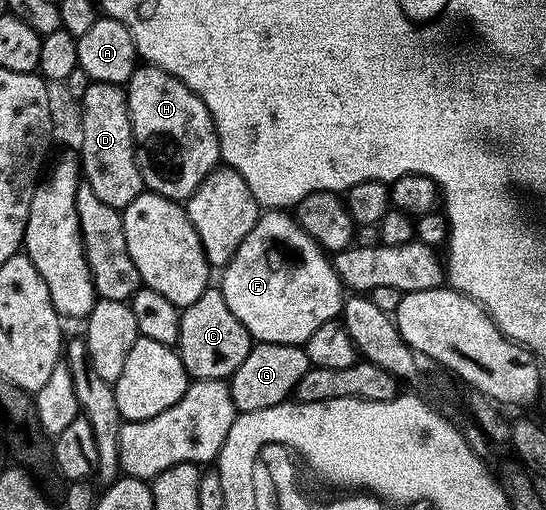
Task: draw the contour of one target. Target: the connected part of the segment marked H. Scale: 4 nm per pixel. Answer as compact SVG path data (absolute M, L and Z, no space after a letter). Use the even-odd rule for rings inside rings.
M156 67L134 68L127 81L127 100L129 122L133 128L137 151L137 164L141 170L144 188L150 193L170 197L172 201L178 203L188 202L193 194L195 183L200 182L206 175L212 174L221 161L221 142L217 136L213 117L209 114L209 108L176 75L164 73Z

